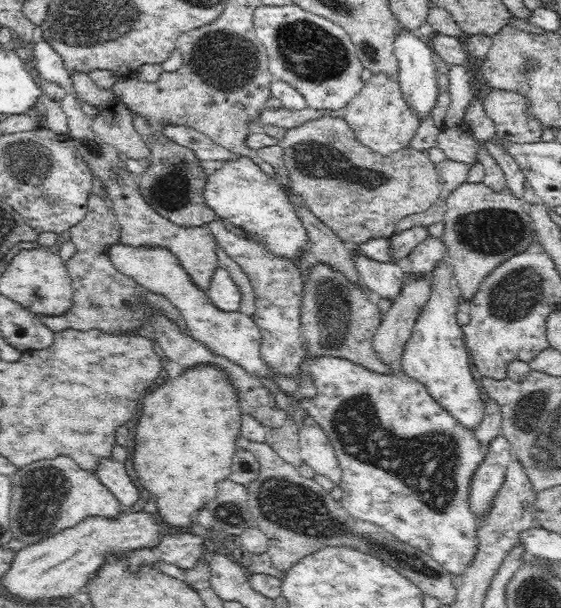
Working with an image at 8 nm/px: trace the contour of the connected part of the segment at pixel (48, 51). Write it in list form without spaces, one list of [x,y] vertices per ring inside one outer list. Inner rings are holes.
[[[41,41],[35,45],[33,51],[33,67],[38,73],[39,80],[45,80],[57,84],[65,89],[67,94],[75,94],[72,76],[64,69],[64,61],[50,44]]]

